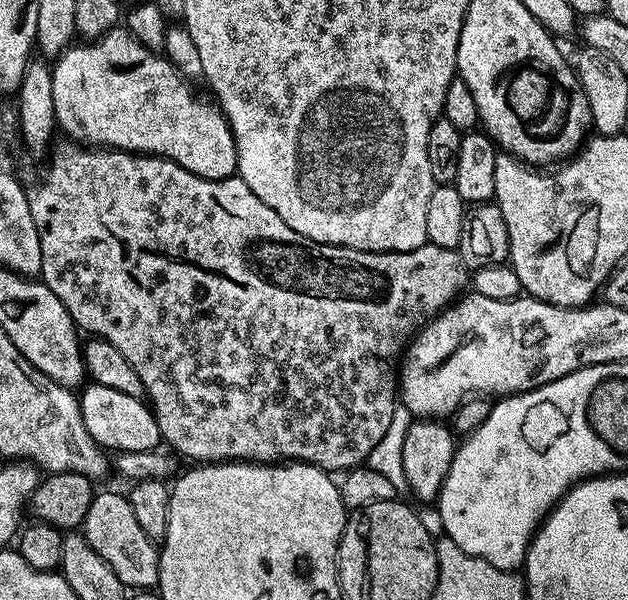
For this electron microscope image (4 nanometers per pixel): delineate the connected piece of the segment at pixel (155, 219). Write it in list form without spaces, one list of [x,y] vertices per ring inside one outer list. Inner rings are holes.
[[[62,139],[59,145],[58,143],[59,141],[53,146],[52,156],[49,158],[49,161],[54,165],[54,177],[47,177],[50,180],[50,189],[54,189],[54,193],[42,193],[42,197],[38,197],[38,201],[34,201],[30,205],[32,219],[36,223],[36,231],[40,235],[40,255],[42,256],[40,280],[43,285],[48,286],[52,295],[56,295],[56,299],[60,299],[60,303],[64,303],[68,315],[79,330],[85,331],[87,329],[87,334],[106,340],[116,347],[125,359],[128,359],[132,371],[136,371],[136,375],[140,375],[140,379],[144,383],[148,404],[154,410],[154,418],[158,424],[162,441],[165,444],[170,444],[171,447],[169,446],[169,448],[175,454],[183,453],[184,456],[191,457],[191,462],[194,463],[217,463],[219,461],[289,463],[291,461],[304,461],[308,465],[325,469],[331,475],[338,475],[343,471],[359,468],[370,456],[370,452],[380,442],[380,439],[384,438],[384,433],[388,431],[389,423],[392,422],[396,398],[400,393],[400,362],[404,356],[404,350],[409,346],[419,329],[423,329],[429,321],[433,321],[443,309],[447,308],[463,292],[461,289],[465,285],[467,288],[468,270],[466,264],[462,261],[462,256],[458,254],[458,250],[436,247],[427,243],[420,246],[419,249],[404,251],[403,253],[365,253],[359,249],[349,249],[343,245],[321,245],[296,231],[292,231],[292,227],[288,227],[288,223],[284,223],[284,219],[280,219],[280,215],[276,215],[276,211],[272,211],[272,207],[268,207],[268,203],[264,203],[257,197],[252,191],[252,187],[248,187],[248,183],[244,183],[241,177],[237,175],[225,177],[222,181],[209,181],[191,173],[183,165],[177,165],[176,162],[168,160],[167,157],[155,157],[149,153],[131,153],[124,149],[87,147],[85,144],[69,139]],[[294,417],[302,417],[302,421],[306,421],[306,417],[310,417],[310,433],[298,433],[298,421],[294,421]]]

